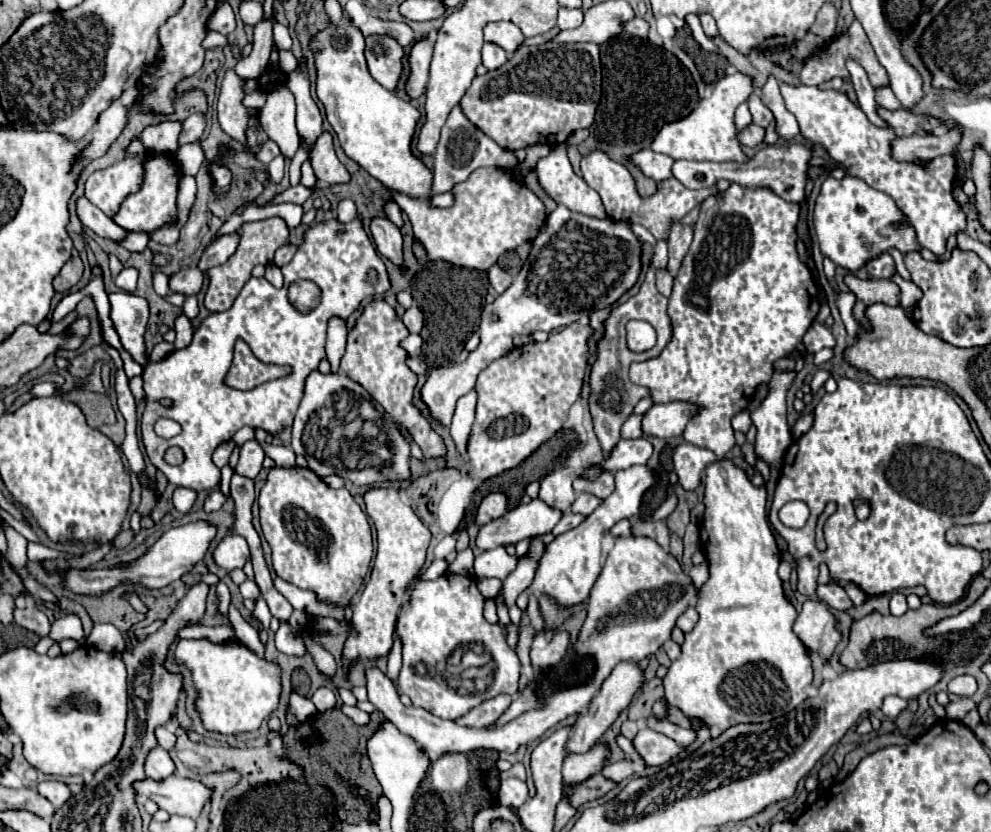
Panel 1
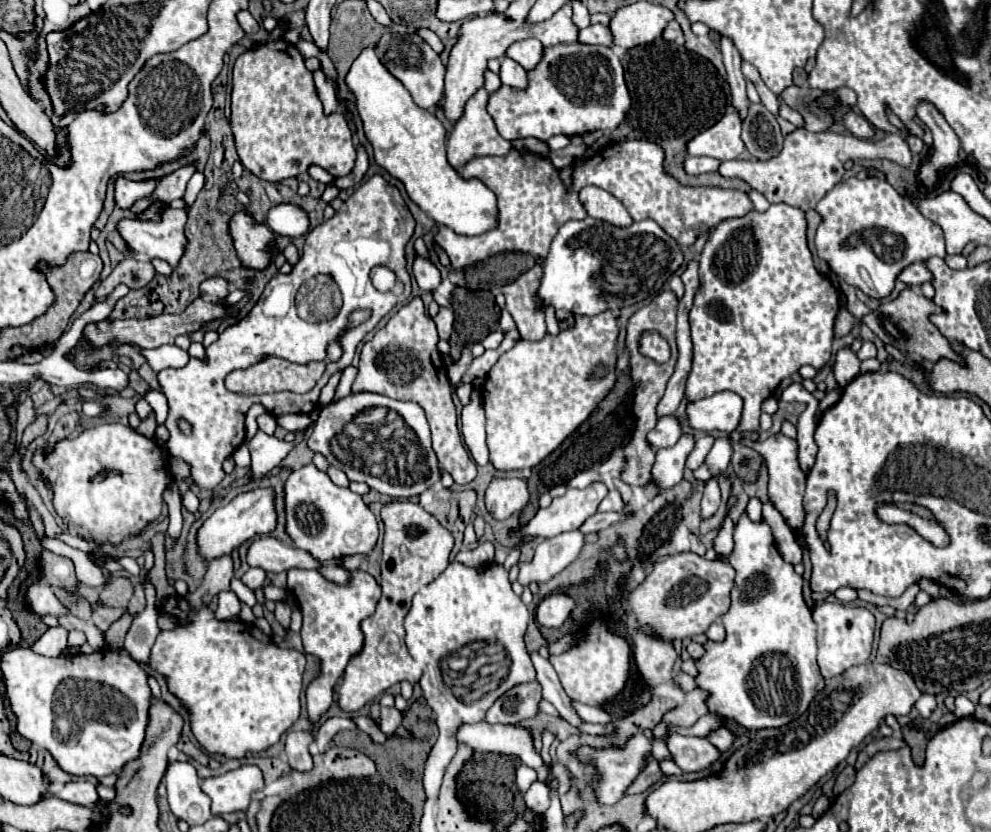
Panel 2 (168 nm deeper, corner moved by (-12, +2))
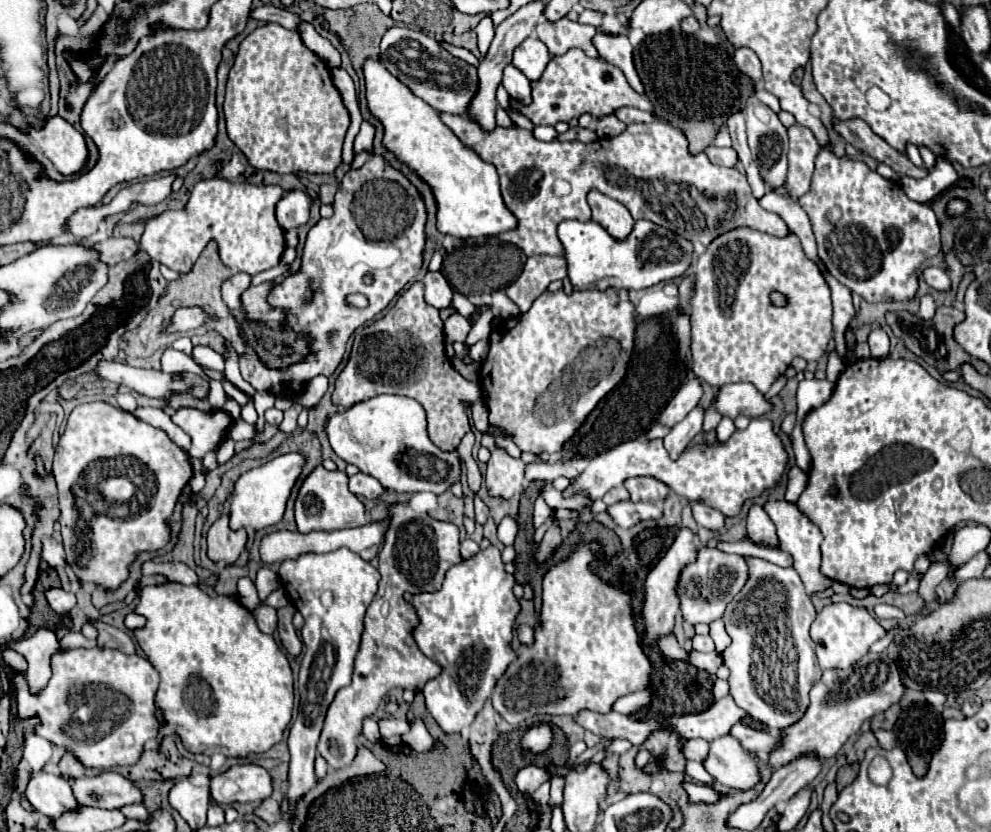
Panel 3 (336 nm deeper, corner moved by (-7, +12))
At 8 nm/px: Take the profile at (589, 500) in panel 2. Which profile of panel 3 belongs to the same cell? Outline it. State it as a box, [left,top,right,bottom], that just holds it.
[551,419,787,521]

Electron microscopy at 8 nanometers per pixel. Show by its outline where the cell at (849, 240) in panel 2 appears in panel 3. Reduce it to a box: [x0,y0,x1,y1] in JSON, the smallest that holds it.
[799,151,941,303]

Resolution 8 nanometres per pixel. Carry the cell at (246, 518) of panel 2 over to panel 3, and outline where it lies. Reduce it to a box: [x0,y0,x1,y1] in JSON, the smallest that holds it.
[223,453,303,531]

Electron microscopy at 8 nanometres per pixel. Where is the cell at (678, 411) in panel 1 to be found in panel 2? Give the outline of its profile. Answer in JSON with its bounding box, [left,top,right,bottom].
[686,391,744,433]

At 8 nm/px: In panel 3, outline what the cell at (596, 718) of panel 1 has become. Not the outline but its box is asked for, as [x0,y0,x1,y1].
[641,529,695,647]

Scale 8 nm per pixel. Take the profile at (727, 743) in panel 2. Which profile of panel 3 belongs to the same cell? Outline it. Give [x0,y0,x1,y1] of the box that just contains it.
[729,723,779,759]

